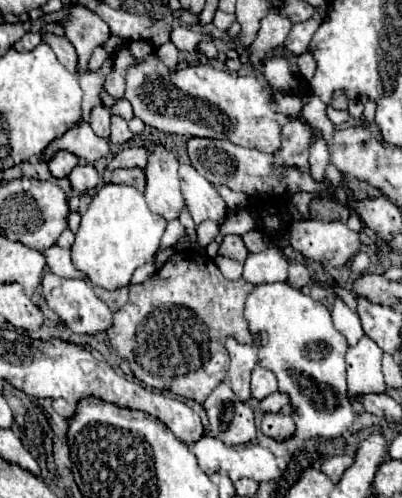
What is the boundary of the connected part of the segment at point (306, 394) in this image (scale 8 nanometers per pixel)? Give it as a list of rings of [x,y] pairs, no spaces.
[[[276,282],[254,288],[246,298],[244,318],[250,334],[264,332],[268,336],[264,348],[258,350],[258,364],[272,370],[278,378],[278,392],[290,396],[296,436],[300,440],[334,440],[348,432],[356,418],[346,386],[344,354],[348,342],[332,326],[330,310],[312,296],[302,294],[298,288]]]

